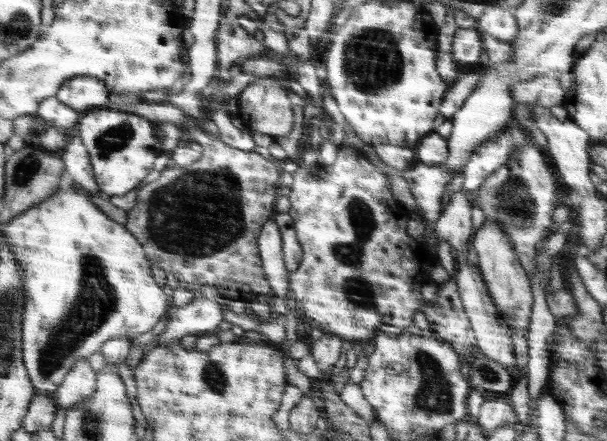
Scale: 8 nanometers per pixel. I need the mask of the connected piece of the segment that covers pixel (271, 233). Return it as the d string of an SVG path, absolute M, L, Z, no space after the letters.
M275 219L263 226L259 237L260 257L263 259L263 272L269 279L273 291L283 298L287 307L290 279L282 255L282 237Z

